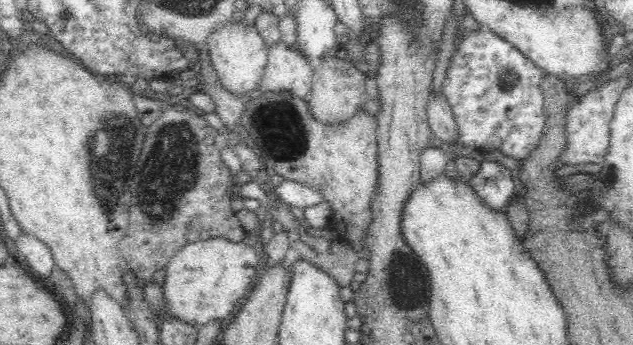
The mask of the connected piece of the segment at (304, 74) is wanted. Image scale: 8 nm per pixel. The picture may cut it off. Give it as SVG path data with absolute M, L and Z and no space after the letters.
M279 40L268 47L268 58L258 91L291 92L308 101L314 68L296 46Z

